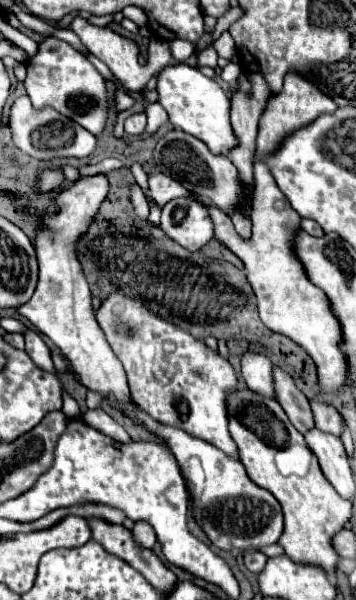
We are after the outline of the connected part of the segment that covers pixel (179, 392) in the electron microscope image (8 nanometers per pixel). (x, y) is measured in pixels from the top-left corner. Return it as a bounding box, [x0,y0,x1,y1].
[95,291,237,457]

